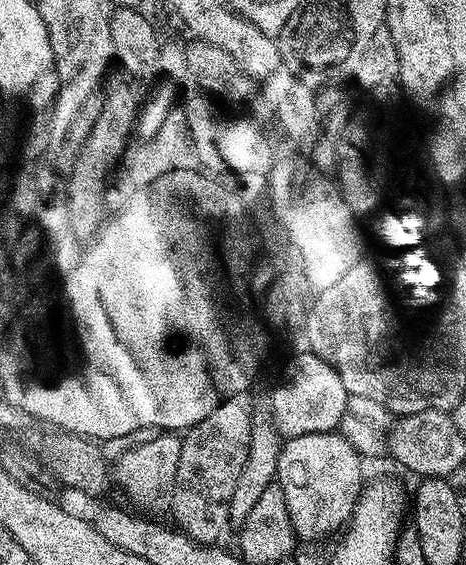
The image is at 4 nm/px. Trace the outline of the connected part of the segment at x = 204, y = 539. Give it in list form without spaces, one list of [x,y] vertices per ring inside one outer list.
[[[233,396],[184,433],[179,470],[175,470],[175,486],[167,504],[173,507],[172,523],[197,544],[216,545],[225,528],[230,527],[231,494],[239,482],[243,462],[247,462],[252,425],[253,412],[248,402]]]

